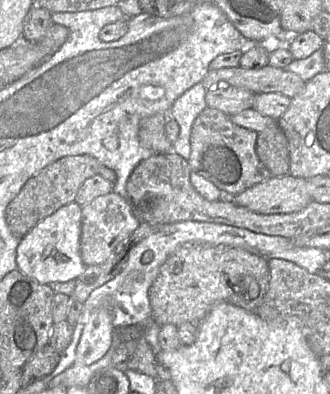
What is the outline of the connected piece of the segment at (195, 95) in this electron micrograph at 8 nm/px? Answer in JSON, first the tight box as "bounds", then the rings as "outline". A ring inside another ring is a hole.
{"bounds":[169,82,207,161],"outline":[[[202,82],[195,84],[177,98],[169,110],[169,117],[179,125],[179,136],[173,142],[173,152],[187,161],[191,155],[190,136],[193,123],[207,107],[206,91]]]}

